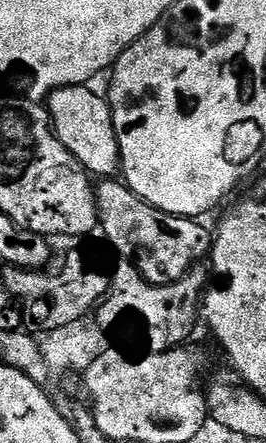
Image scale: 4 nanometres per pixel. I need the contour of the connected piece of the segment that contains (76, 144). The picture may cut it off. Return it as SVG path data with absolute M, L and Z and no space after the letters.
M84 84L54 89L48 97L50 123L54 125L59 142L78 159L91 177L114 178L120 172L114 119L107 97L97 96L92 89Z

